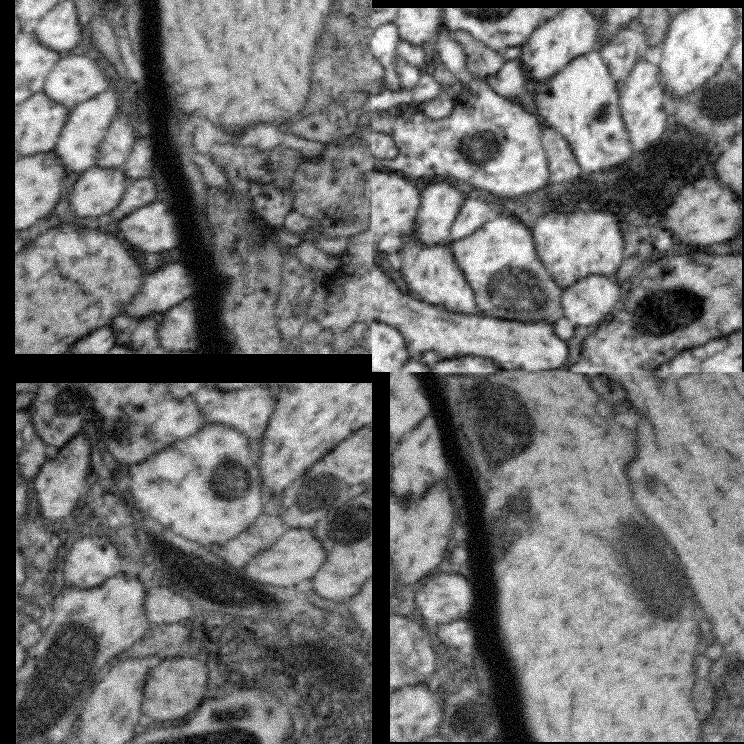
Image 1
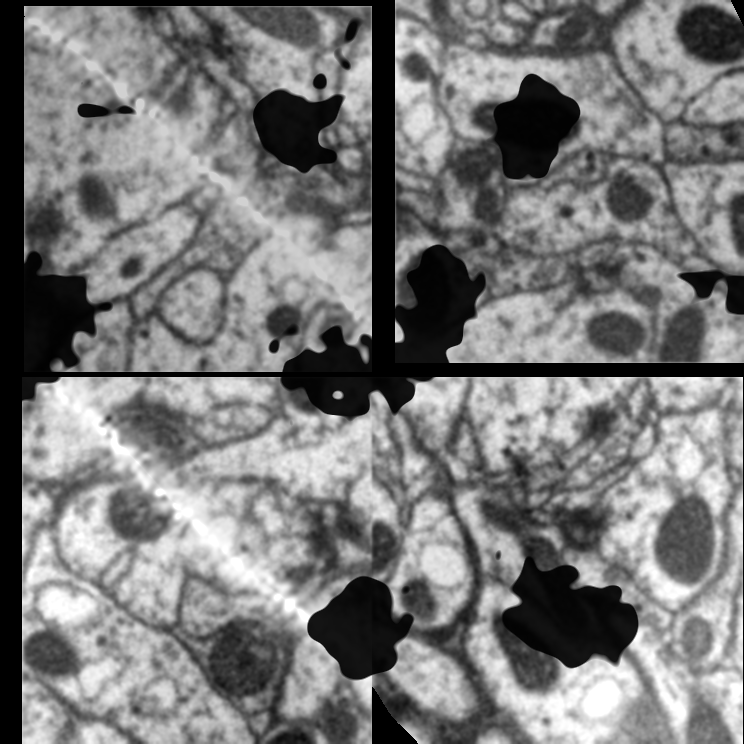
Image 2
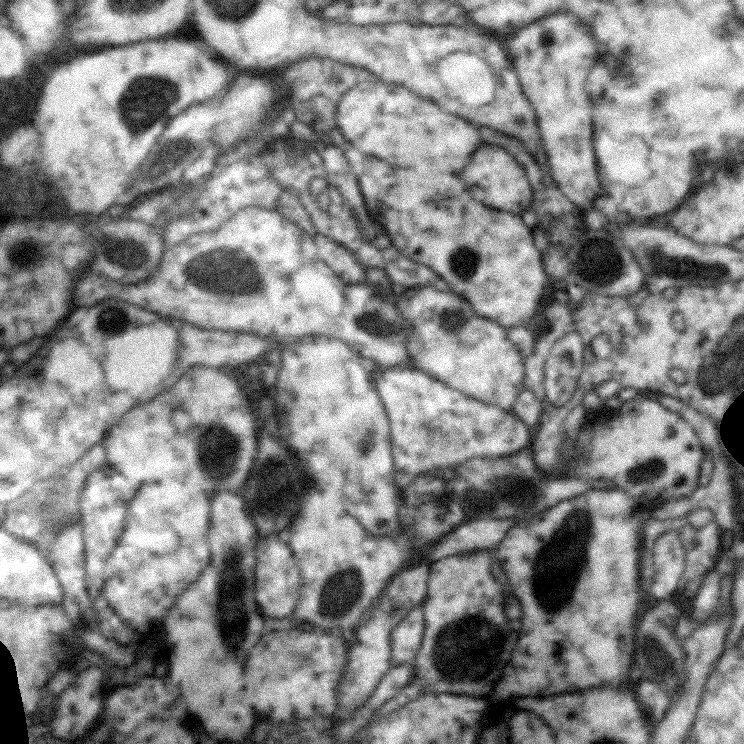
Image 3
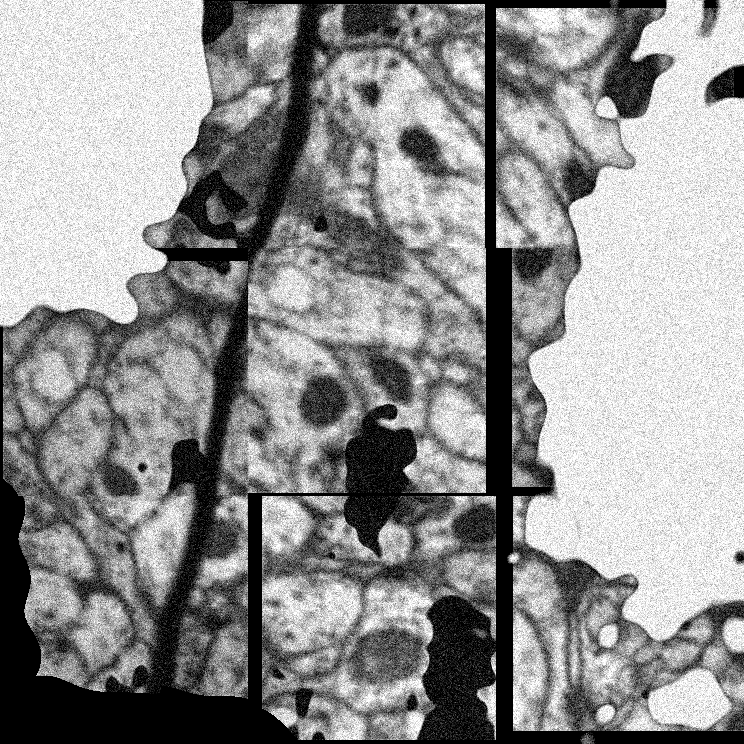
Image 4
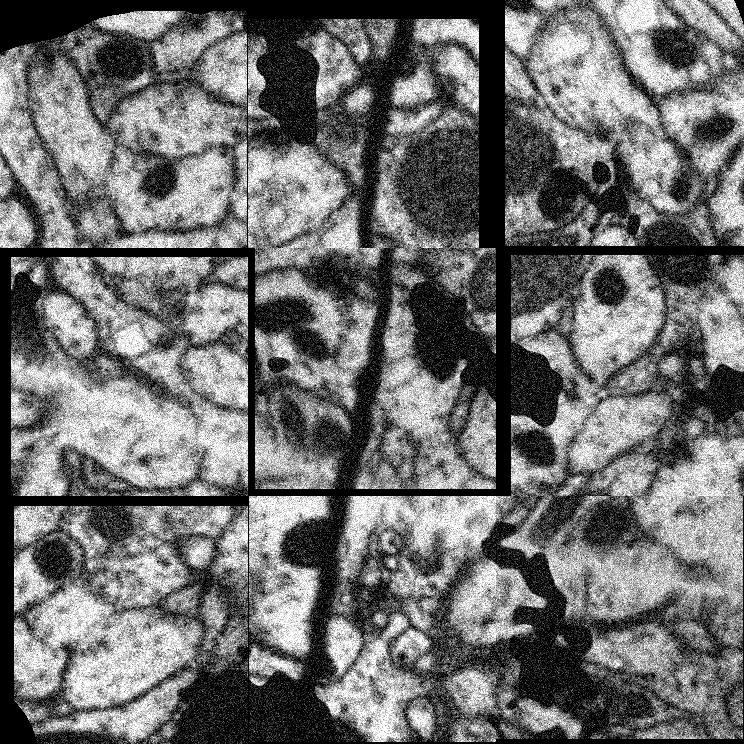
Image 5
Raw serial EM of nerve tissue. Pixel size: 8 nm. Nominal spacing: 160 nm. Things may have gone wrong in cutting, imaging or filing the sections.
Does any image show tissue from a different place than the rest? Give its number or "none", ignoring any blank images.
1

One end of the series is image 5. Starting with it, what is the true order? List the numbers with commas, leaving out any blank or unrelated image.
5, 4, 3, 2

